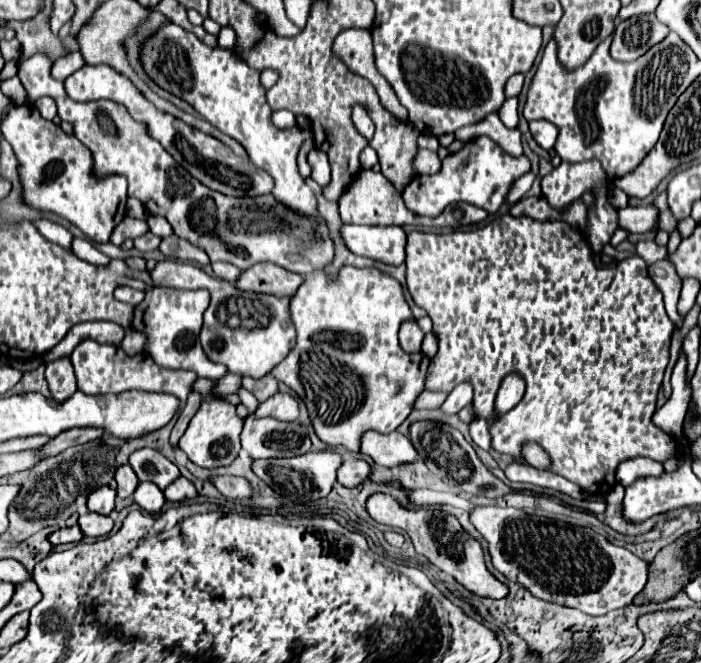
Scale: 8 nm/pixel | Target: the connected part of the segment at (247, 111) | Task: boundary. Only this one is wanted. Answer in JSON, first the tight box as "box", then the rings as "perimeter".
{"box":[142,24,318,218],"perimeter":[[[176,24],[162,26],[156,36],[146,42],[142,62],[158,86],[192,104],[196,112],[202,114],[212,126],[220,128],[246,148],[250,160],[274,178],[276,184],[272,194],[276,200],[300,214],[312,218],[318,216],[314,192],[304,184],[296,164],[298,148],[312,134],[308,130],[300,130],[298,126],[288,130],[278,130],[272,126],[272,110],[266,104],[266,90],[260,86],[260,72],[242,62],[234,50],[210,48],[202,44],[192,32],[186,32]]]}

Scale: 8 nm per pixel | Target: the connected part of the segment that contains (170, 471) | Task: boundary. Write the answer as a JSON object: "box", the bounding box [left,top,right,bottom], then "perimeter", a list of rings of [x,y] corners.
{"box":[130,448,178,490],"perimeter":[[[140,448],[130,454],[130,466],[140,482],[154,482],[160,490],[170,486],[178,476],[178,468],[152,448]]]}

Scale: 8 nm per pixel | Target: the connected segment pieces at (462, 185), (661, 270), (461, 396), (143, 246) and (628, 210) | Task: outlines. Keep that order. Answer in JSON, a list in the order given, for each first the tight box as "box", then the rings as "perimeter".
[{"box":[402,138,531,218],"perimeter":[[[474,138],[468,144],[468,148],[448,154],[448,158],[442,160],[442,168],[436,174],[414,176],[406,184],[402,198],[408,210],[412,210],[418,216],[434,218],[440,216],[442,210],[452,202],[468,202],[494,214],[504,204],[512,184],[530,171],[531,165],[525,155],[514,158],[500,150],[500,146],[496,146],[496,142],[492,142],[490,138]]]},{"box":[648,262,682,322],"perimeter":[[[656,262],[654,266],[648,268],[648,274],[650,274],[652,282],[658,286],[658,290],[664,294],[664,304],[666,304],[666,312],[668,312],[670,320],[676,322],[678,320],[676,302],[678,302],[678,296],[680,296],[682,280],[674,272],[674,266],[668,264],[668,262]]]},{"box":[440,384,472,414],"perimeter":[[[460,384],[456,386],[448,398],[444,400],[444,404],[440,406],[440,410],[444,414],[458,414],[464,406],[468,406],[472,402],[472,386],[470,384]]]},{"box":[134,232,160,252],"perimeter":[[[146,232],[146,234],[142,234],[140,238],[136,238],[136,240],[134,240],[134,248],[136,248],[136,250],[140,250],[140,252],[156,250],[156,248],[158,248],[158,244],[160,244],[160,238],[158,238],[156,234],[152,234],[152,232]]]},{"box":[618,206,668,244],"perimeter":[[[626,206],[618,210],[620,228],[628,228],[630,232],[648,234],[654,232],[658,244],[666,244],[668,232],[658,228],[658,208],[656,206]]]}]

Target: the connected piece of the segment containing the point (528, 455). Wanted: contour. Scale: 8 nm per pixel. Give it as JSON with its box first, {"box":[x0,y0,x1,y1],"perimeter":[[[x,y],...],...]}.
{"box":[524,444,548,468],"perimeter":[[[528,444],[528,446],[524,448],[524,458],[526,458],[532,466],[538,466],[538,468],[542,468],[542,466],[548,464],[546,454],[544,454],[542,450],[538,450],[536,444]]]}

